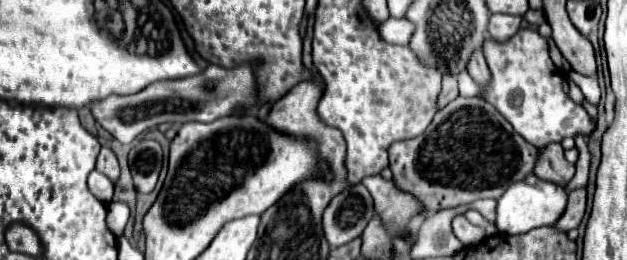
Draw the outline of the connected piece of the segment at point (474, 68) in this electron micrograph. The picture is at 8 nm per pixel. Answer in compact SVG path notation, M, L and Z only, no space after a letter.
M481 50L473 52L473 56L471 56L471 60L469 60L469 66L467 66L467 72L471 74L471 78L473 78L481 88L487 86L487 82L491 80L491 72L489 72L489 68L487 68L487 62L485 62L485 56L483 56Z

